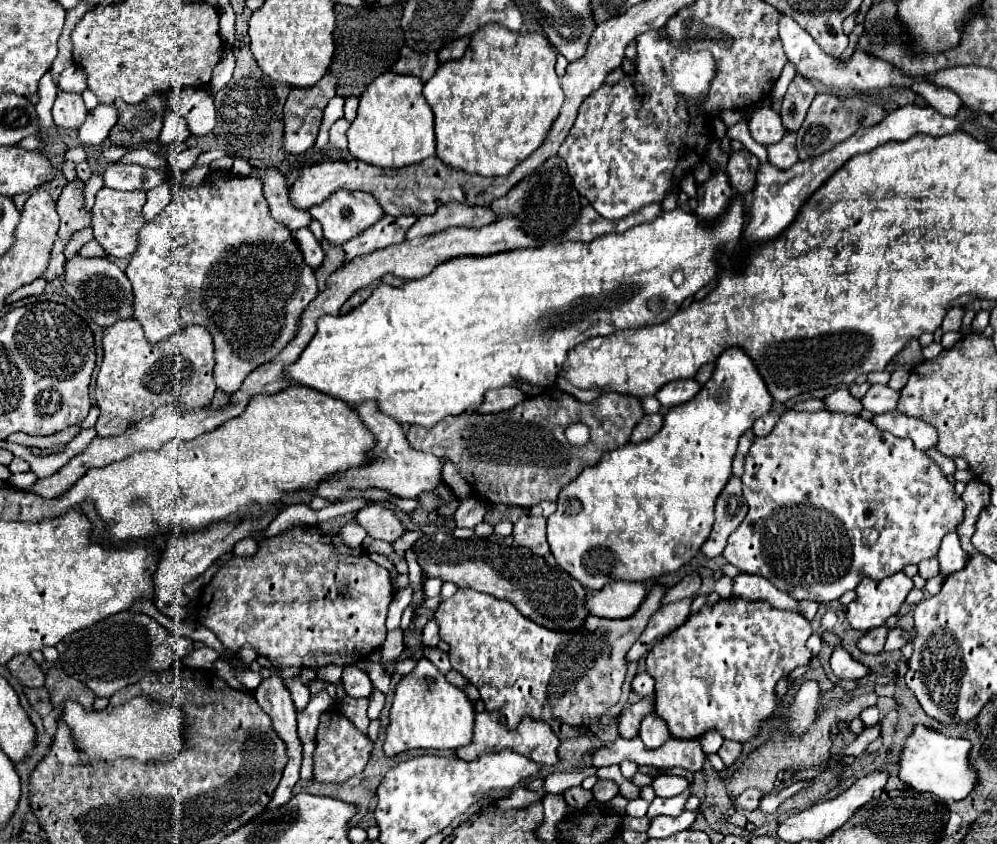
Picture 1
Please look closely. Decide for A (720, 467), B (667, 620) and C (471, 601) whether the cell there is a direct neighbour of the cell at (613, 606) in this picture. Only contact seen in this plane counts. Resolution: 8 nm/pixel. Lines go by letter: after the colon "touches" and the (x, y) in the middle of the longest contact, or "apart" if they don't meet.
A: touches (616, 580)
B: apart
C: touches (626, 616)

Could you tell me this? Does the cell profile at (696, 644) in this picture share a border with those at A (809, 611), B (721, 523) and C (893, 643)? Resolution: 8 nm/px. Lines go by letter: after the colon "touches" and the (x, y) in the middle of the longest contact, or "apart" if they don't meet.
A: touches (804, 617)
B: apart
C: apart

